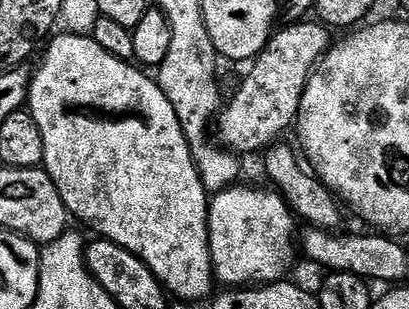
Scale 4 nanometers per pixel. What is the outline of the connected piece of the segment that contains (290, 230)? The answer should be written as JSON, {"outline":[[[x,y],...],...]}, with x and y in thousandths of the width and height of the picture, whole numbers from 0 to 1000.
{"outline":[[[592,605],[550,608],[511,650],[523,900],[562,939],[697,909],[699,877],[719,854],[719,803],[724,816],[724,699],[697,638],[670,615],[628,621],[621,608]]]}

